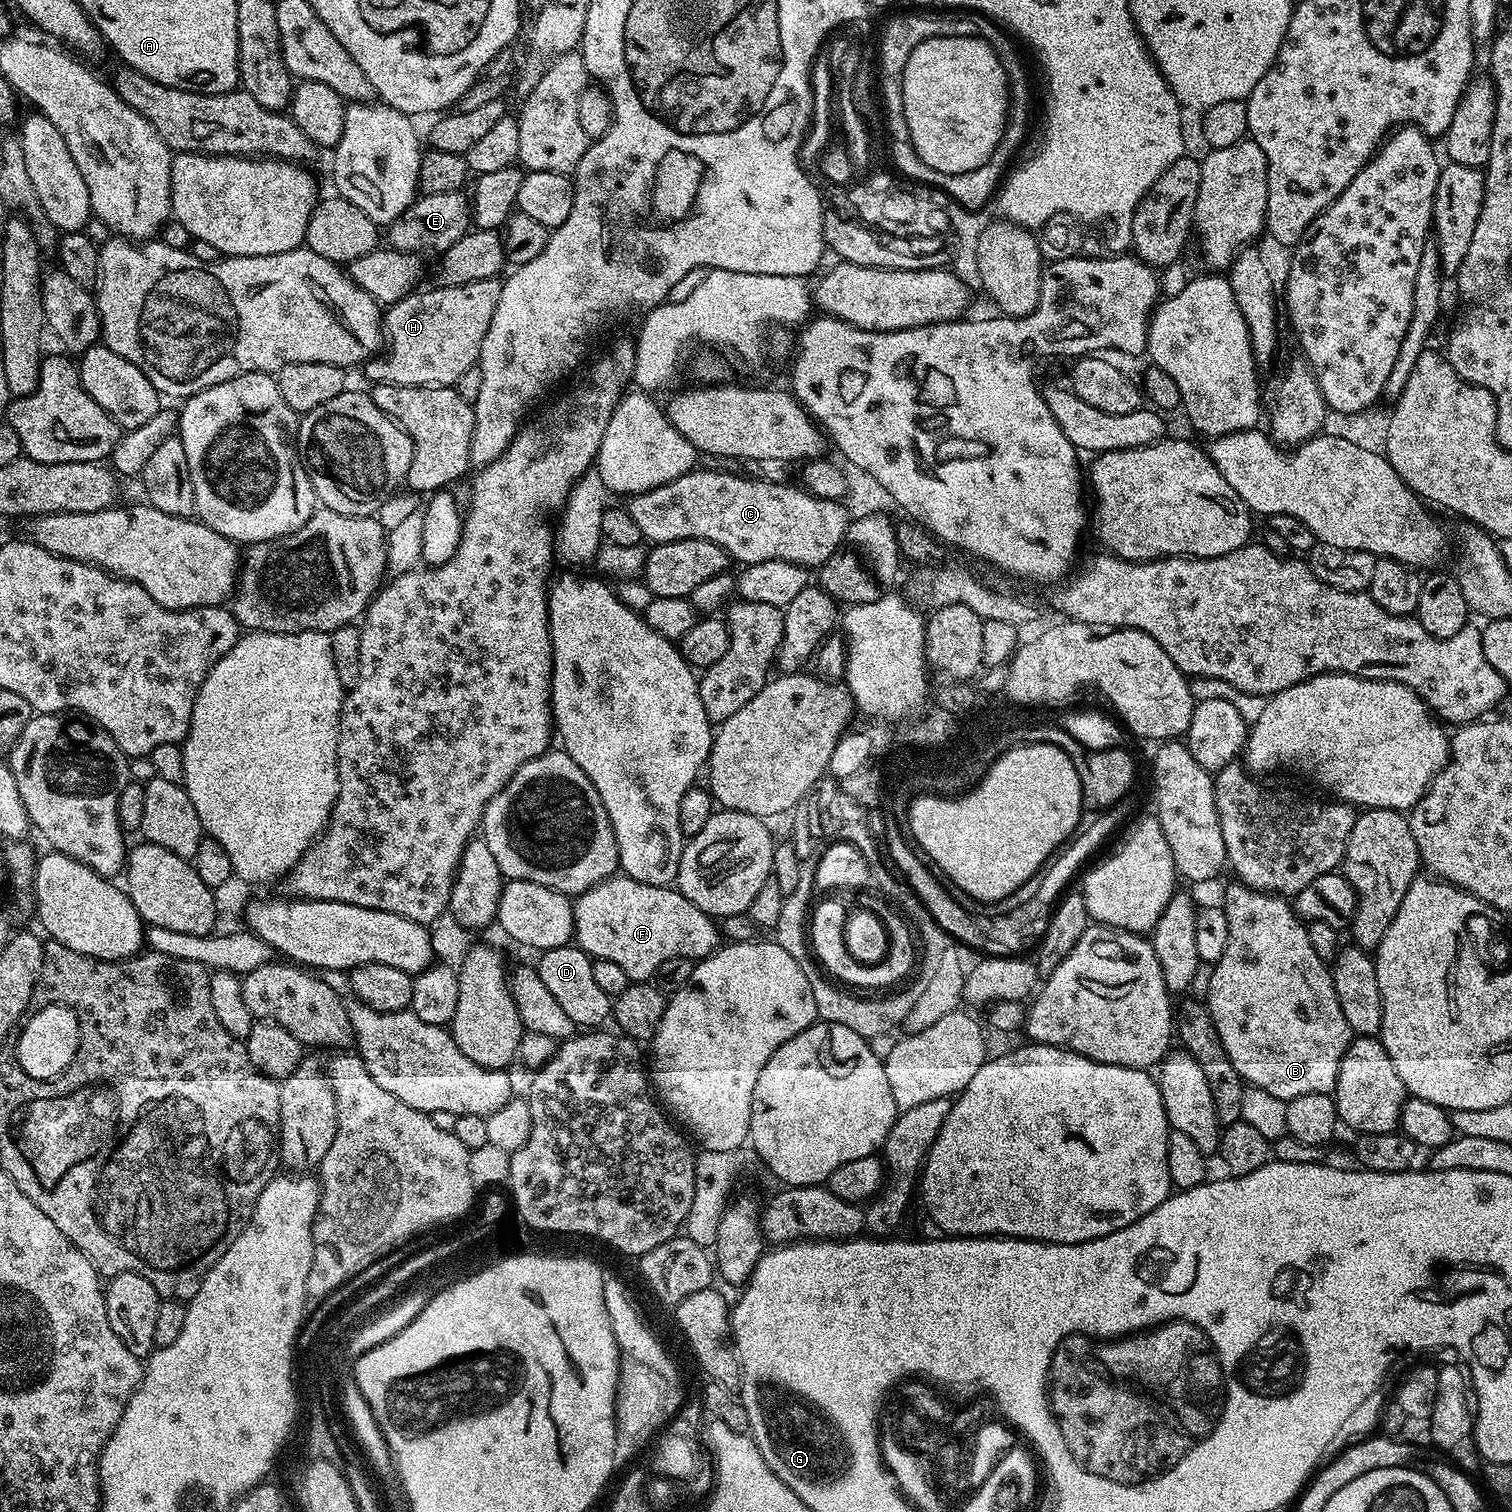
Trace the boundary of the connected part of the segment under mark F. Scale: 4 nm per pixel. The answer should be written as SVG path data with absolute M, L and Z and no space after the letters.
M623 874L609 876L607 880L598 882L581 896L575 897L572 918L574 940L578 947L597 960L618 962L618 966L626 970L628 979L632 982L651 981L658 966L662 966L666 958L681 956L699 962L722 944L722 933L717 921L698 906L694 906L694 902L690 902L690 898L686 898L675 887L646 886Z

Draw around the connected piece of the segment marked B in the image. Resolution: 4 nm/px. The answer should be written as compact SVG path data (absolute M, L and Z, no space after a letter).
M1233 882L1225 890L1222 907L1226 914L1226 922L1230 925L1230 935L1226 938L1226 951L1222 953L1222 958L1218 958L1212 965L1206 1003L1210 1018L1214 1022L1214 1030L1218 1030L1218 1038L1222 1038L1222 1046L1226 1050L1230 1062L1234 1062L1234 1070L1238 1070L1245 1085L1266 1090L1267 1093L1284 1101L1293 1100L1302 1094L1335 1093L1340 1063L1346 1050L1352 1045L1354 1033L1350 1030L1350 1026L1346 1026L1346 1017L1342 1015L1342 1006L1338 1006L1338 994L1334 990L1329 965L1322 958L1318 958L1314 946L1310 946L1310 934L1305 921L1297 916L1295 907L1285 897L1277 896L1271 892L1259 892L1253 888L1247 888L1245 884L1239 882Z

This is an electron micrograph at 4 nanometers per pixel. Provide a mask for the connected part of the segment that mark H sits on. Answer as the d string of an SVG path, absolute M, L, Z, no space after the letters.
M496 278L449 288L435 286L429 292L413 290L395 304L387 305L382 316L386 351L363 365L365 378L373 380L377 386L455 386L466 370L477 367L482 338L486 338L486 330L490 330L490 318L494 318L494 306L498 306L500 286L501 281Z

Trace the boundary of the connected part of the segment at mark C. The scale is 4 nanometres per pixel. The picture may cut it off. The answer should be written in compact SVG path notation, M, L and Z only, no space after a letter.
M700 471L687 472L684 476L674 478L674 482L638 494L627 501L630 518L638 522L638 530L642 530L645 541L657 545L680 539L706 539L728 552L733 561L741 560L739 563L744 566L781 560L800 564L809 570L819 569L845 543L850 515L839 500L811 496L800 486L791 488L788 484L751 480L748 476L735 476L732 472Z

